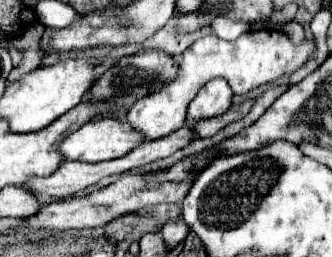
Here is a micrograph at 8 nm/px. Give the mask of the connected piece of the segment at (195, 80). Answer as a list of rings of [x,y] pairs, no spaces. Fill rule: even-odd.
[[[248,30],[234,42],[226,42],[214,34],[208,34],[196,40],[182,54],[182,62],[178,64],[178,76],[174,80],[168,80],[160,90],[138,100],[128,110],[126,120],[148,140],[164,138],[186,124],[186,108],[208,80],[218,76],[232,76],[234,94],[246,94],[252,88],[274,82],[284,74],[296,72],[312,54],[312,46],[314,42],[310,40],[296,46],[290,42],[290,38],[284,32],[278,30]]]

